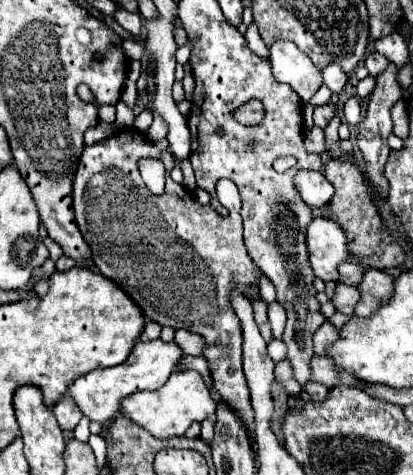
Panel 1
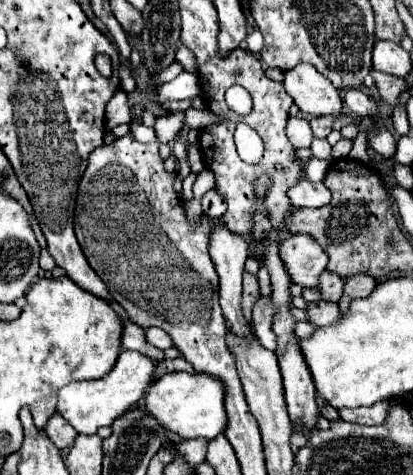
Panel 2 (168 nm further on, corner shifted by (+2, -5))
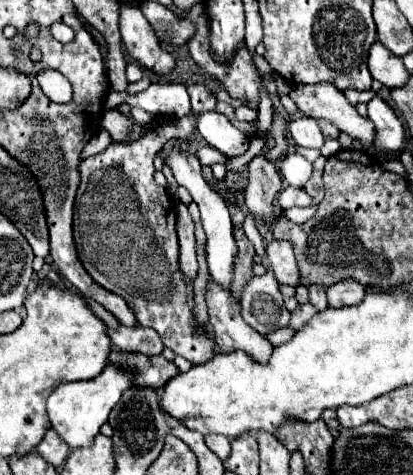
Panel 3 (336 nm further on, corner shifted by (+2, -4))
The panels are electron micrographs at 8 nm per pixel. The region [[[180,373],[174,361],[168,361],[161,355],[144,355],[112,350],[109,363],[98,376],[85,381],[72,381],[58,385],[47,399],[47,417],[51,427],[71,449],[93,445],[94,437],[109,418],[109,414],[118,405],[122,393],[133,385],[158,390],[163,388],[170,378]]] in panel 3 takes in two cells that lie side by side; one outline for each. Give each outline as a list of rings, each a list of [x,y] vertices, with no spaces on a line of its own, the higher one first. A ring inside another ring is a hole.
[[[111,349],[109,363],[120,366],[121,369],[137,369],[135,385],[152,390],[163,388],[170,378],[180,373],[174,361],[168,361],[161,355],[144,355]]]
[[[108,363],[98,376],[85,381],[72,381],[58,385],[47,399],[47,417],[51,427],[71,449],[93,445],[94,437],[109,418],[109,414],[118,405],[122,393],[132,388],[137,379],[137,369],[121,369]]]

